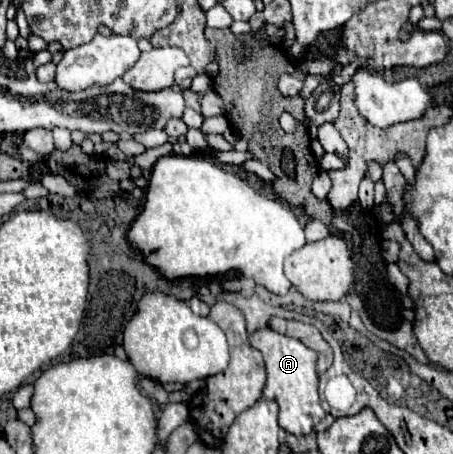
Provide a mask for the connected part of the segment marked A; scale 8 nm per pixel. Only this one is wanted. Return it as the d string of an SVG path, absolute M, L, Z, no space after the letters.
M259 328L249 338L251 346L257 348L267 366L267 384L263 396L275 400L279 404L279 426L295 436L309 434L313 426L325 416L317 394L317 352L307 348L303 342L289 338L285 334L277 334L271 328Z

